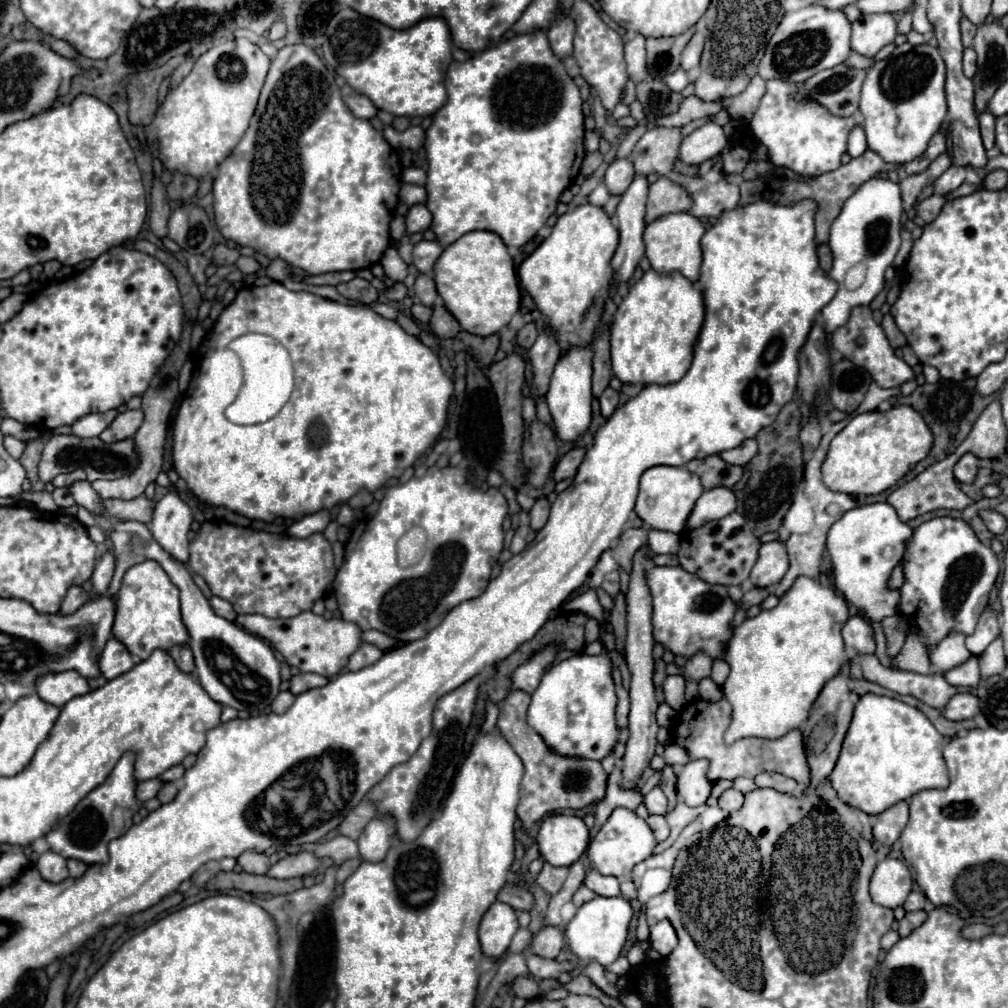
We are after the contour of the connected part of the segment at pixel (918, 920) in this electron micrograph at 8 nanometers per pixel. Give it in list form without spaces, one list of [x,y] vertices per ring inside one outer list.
[[[916,910],[916,912],[906,912],[906,916],[900,920],[900,928],[898,934],[904,938],[908,936],[912,930],[916,930],[920,924],[924,924],[924,920],[928,918],[928,914],[924,910]]]

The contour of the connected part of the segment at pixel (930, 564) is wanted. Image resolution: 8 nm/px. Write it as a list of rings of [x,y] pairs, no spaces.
[[[950,516],[922,522],[906,540],[900,564],[904,568],[904,584],[898,612],[906,618],[906,634],[916,634],[924,648],[932,650],[948,632],[974,632],[1000,566],[996,554],[978,540],[970,524]]]

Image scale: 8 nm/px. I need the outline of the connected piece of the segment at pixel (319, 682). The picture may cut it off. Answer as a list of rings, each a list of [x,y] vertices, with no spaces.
[[[296,674],[292,676],[290,680],[290,692],[294,696],[306,692],[306,690],[312,690],[312,688],[318,688],[318,686],[324,686],[328,684],[328,678],[324,676],[318,676],[318,674]]]

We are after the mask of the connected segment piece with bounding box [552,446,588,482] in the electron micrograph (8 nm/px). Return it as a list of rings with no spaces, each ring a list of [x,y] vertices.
[[[578,446],[578,448],[572,448],[568,454],[564,454],[562,460],[554,468],[554,474],[552,474],[554,480],[560,482],[564,478],[572,478],[580,468],[580,464],[582,464],[582,460],[586,456],[586,450],[588,450],[586,446]]]

